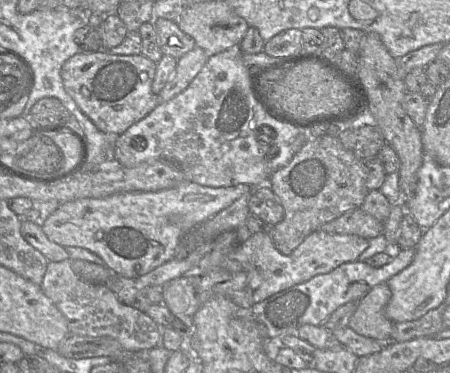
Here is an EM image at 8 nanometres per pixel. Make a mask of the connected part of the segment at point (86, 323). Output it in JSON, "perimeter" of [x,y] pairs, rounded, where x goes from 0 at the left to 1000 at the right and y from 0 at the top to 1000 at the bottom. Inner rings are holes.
{"perimeter":[[[156,694],[107,700],[89,767],[142,845],[153,898],[244,903],[284,941],[333,938],[358,920],[358,874],[324,839],[269,812],[233,761],[204,759],[178,745],[162,727]]]}

